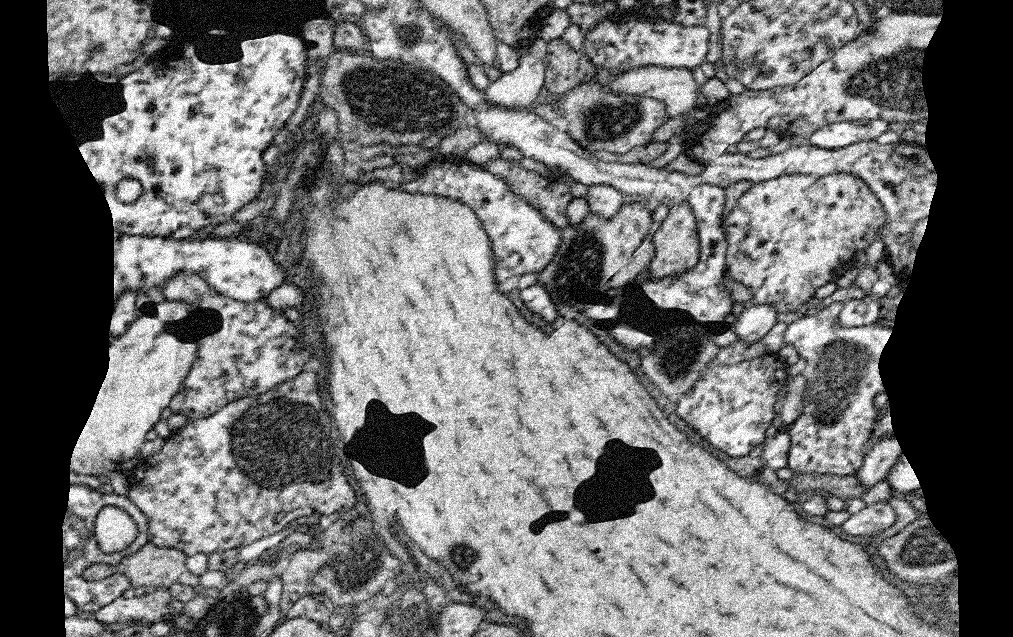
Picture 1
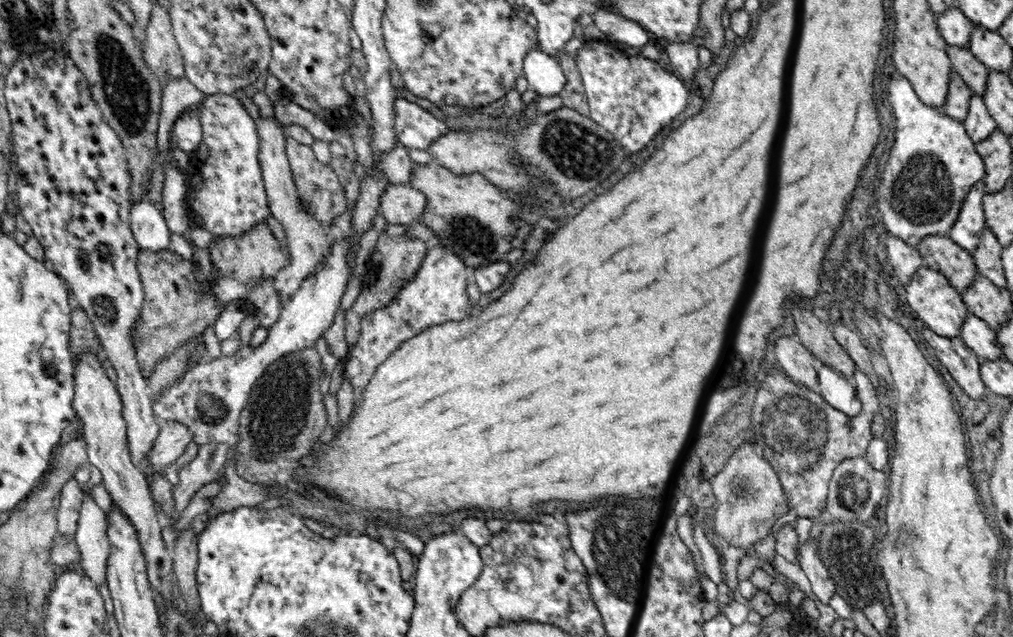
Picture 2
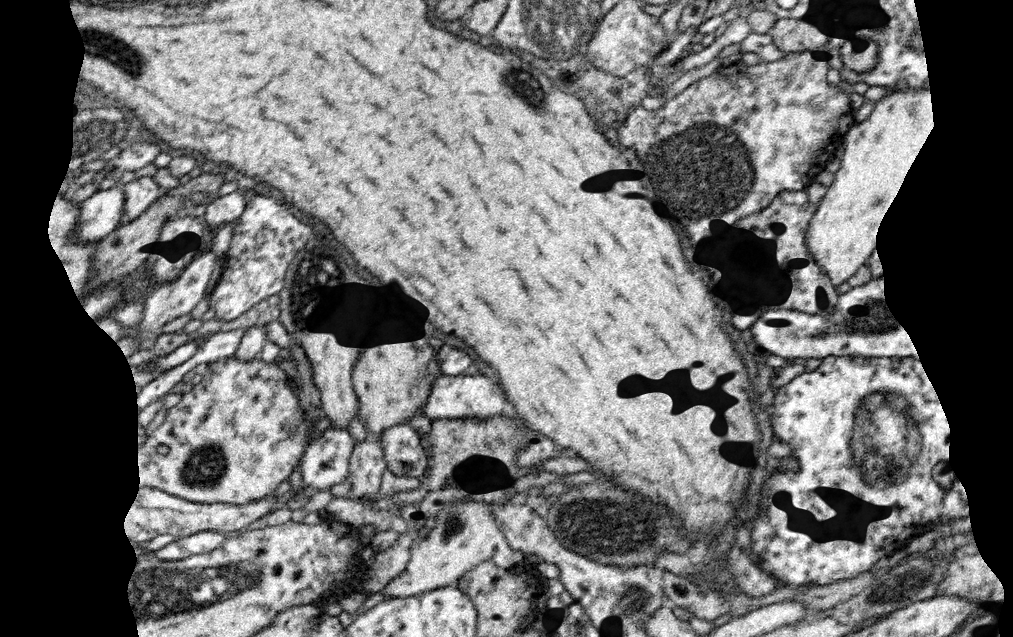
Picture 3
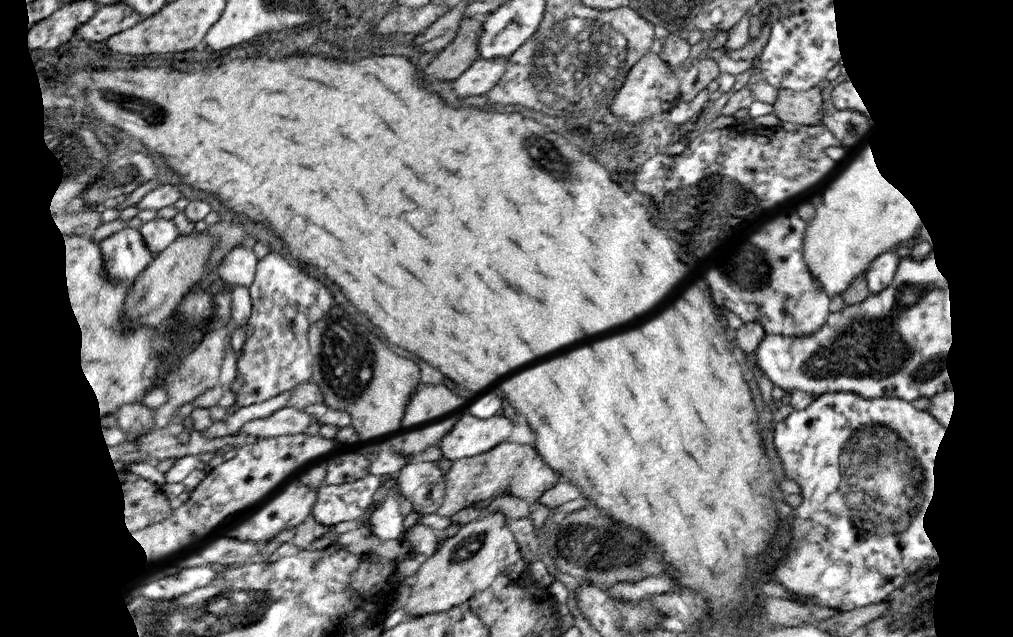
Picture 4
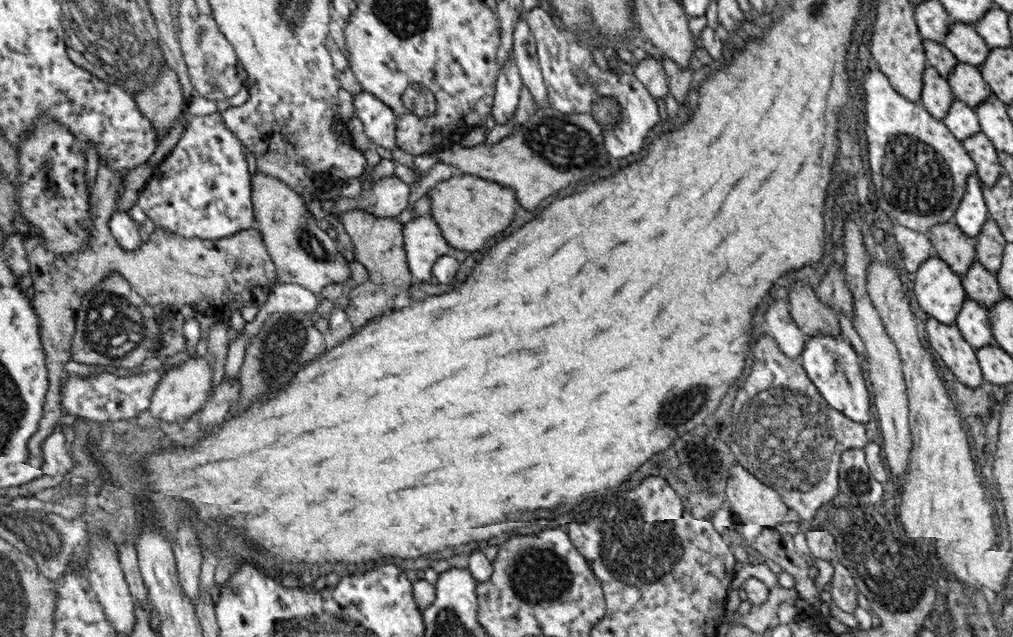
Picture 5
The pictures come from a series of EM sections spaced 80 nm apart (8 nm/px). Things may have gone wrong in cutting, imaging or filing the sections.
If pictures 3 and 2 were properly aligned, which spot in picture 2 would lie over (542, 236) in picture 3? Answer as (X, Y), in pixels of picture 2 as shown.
(607, 377)

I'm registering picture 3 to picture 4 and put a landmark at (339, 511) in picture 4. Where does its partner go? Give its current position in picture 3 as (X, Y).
(322, 475)

